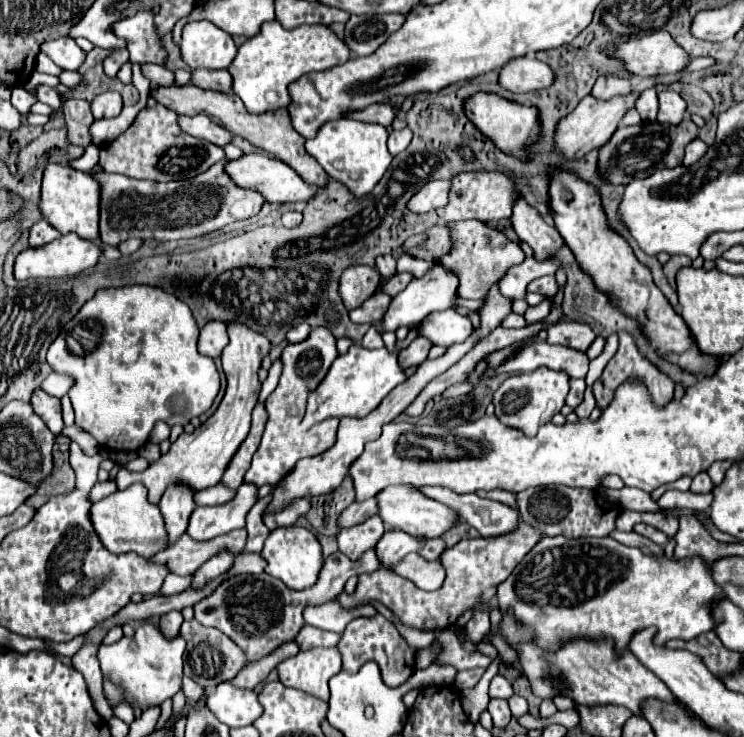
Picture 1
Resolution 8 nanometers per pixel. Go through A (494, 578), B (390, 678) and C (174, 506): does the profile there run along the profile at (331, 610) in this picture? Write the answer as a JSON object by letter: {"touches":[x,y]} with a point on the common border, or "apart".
{"A":{"touches":[350,606]},"B":{"touches":[357,617]},"C":"apart"}

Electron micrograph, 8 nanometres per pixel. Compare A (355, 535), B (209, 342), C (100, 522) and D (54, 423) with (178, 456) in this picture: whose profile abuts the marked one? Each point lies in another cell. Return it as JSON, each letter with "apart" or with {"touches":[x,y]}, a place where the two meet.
{"A":"apart","B":{"touches":[228,341]},"C":{"touches":[144,487]},"D":"apart"}

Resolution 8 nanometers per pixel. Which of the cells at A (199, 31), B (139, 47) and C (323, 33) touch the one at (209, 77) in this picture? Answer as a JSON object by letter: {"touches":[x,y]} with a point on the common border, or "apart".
{"A":{"touches":[209,68]},"B":"apart","C":{"touches":[231,78]}}

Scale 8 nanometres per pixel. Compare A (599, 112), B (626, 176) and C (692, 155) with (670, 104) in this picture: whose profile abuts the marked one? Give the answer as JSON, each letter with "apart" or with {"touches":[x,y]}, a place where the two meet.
{"A":"apart","B":{"touches":[671,124]},"C":"apart"}

